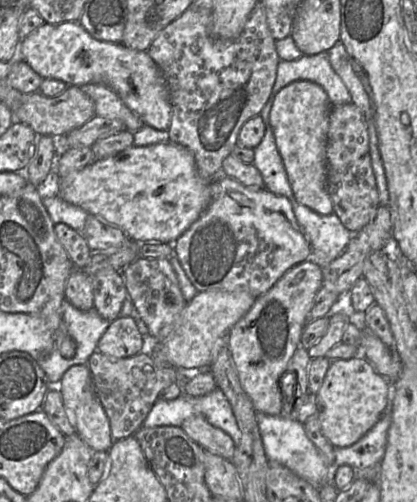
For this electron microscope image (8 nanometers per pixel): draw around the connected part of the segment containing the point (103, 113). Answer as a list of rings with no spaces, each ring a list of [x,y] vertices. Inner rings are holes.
[[[86,84],[80,88],[92,99],[95,116],[120,120],[132,134],[143,126],[142,120],[112,89],[102,84]]]

